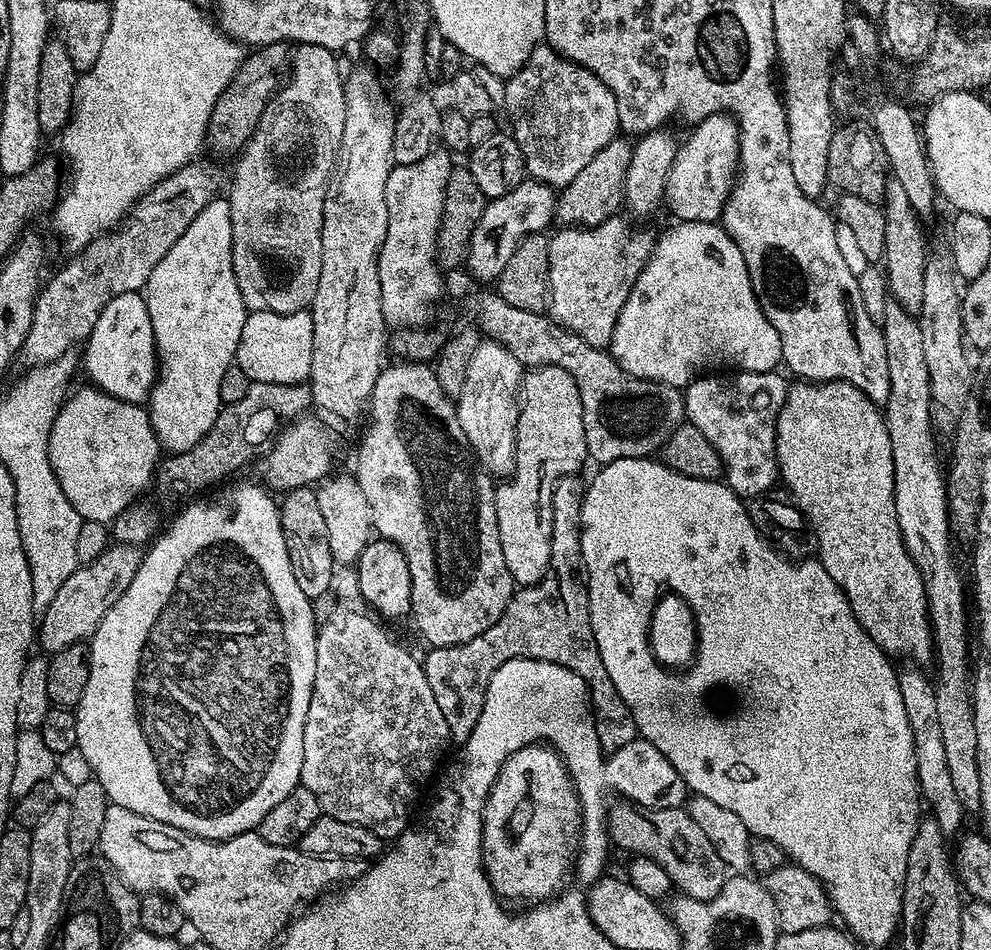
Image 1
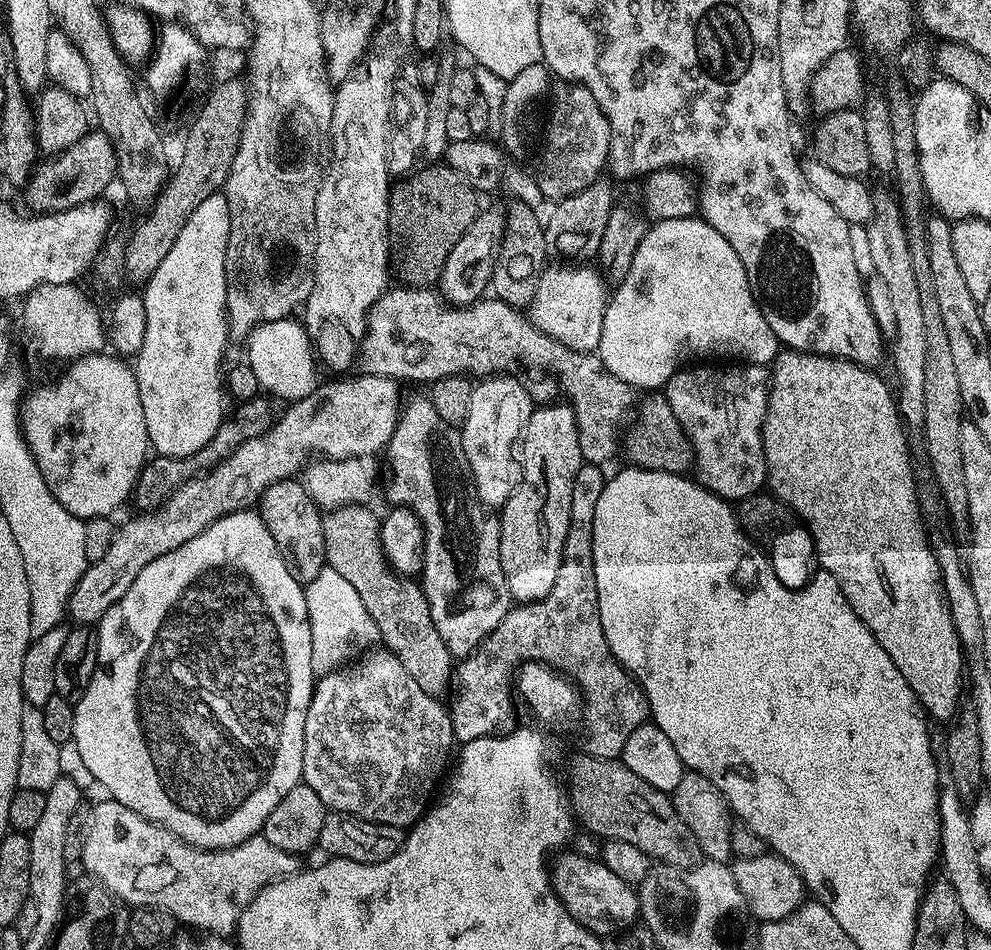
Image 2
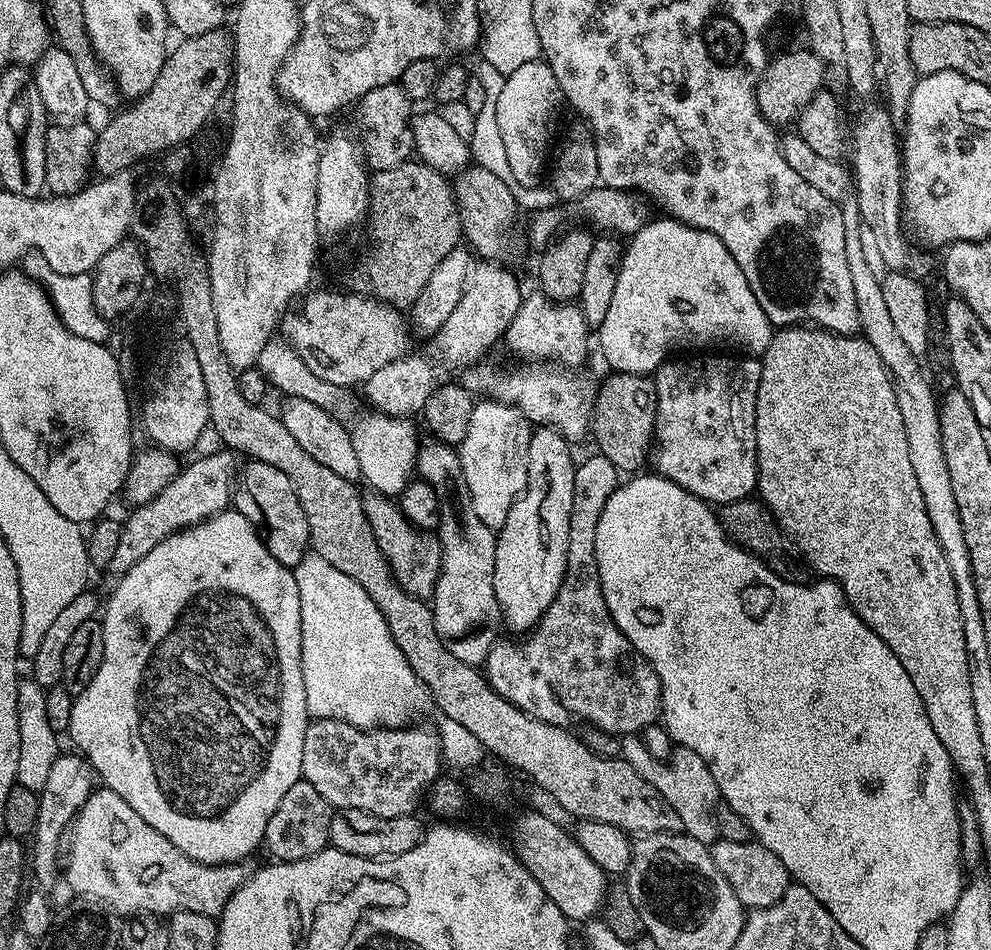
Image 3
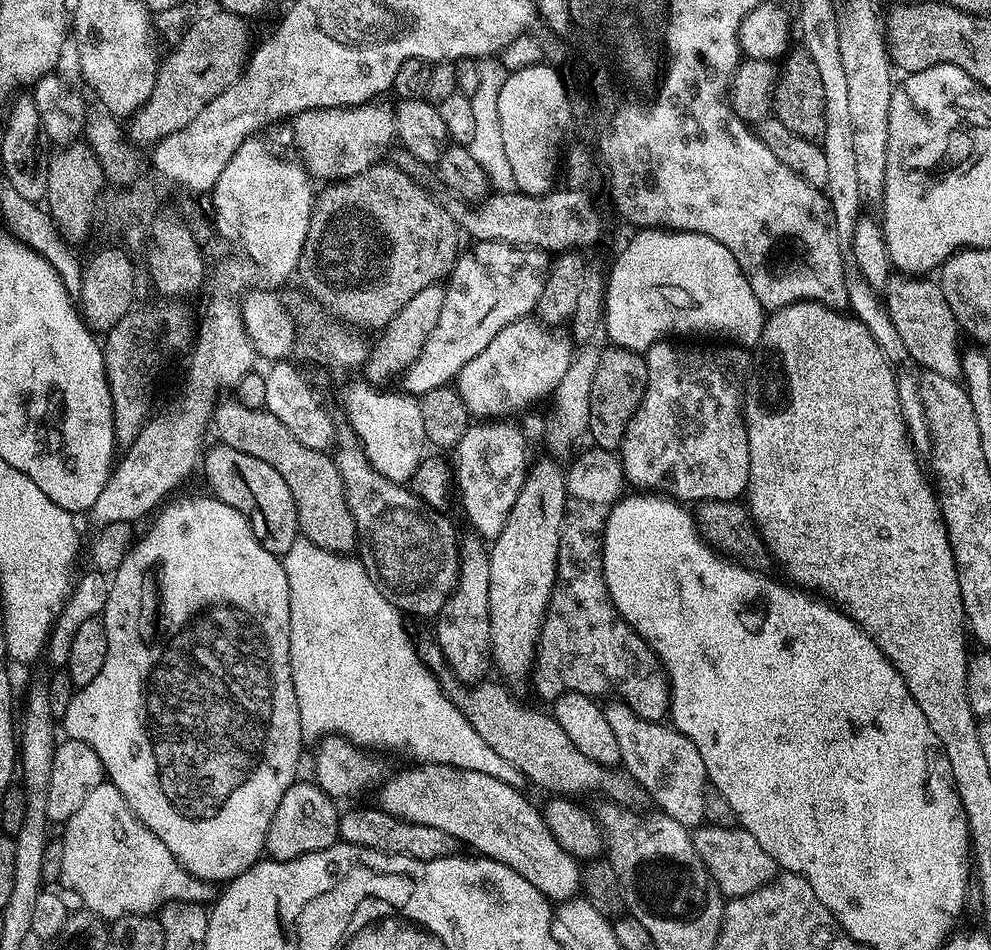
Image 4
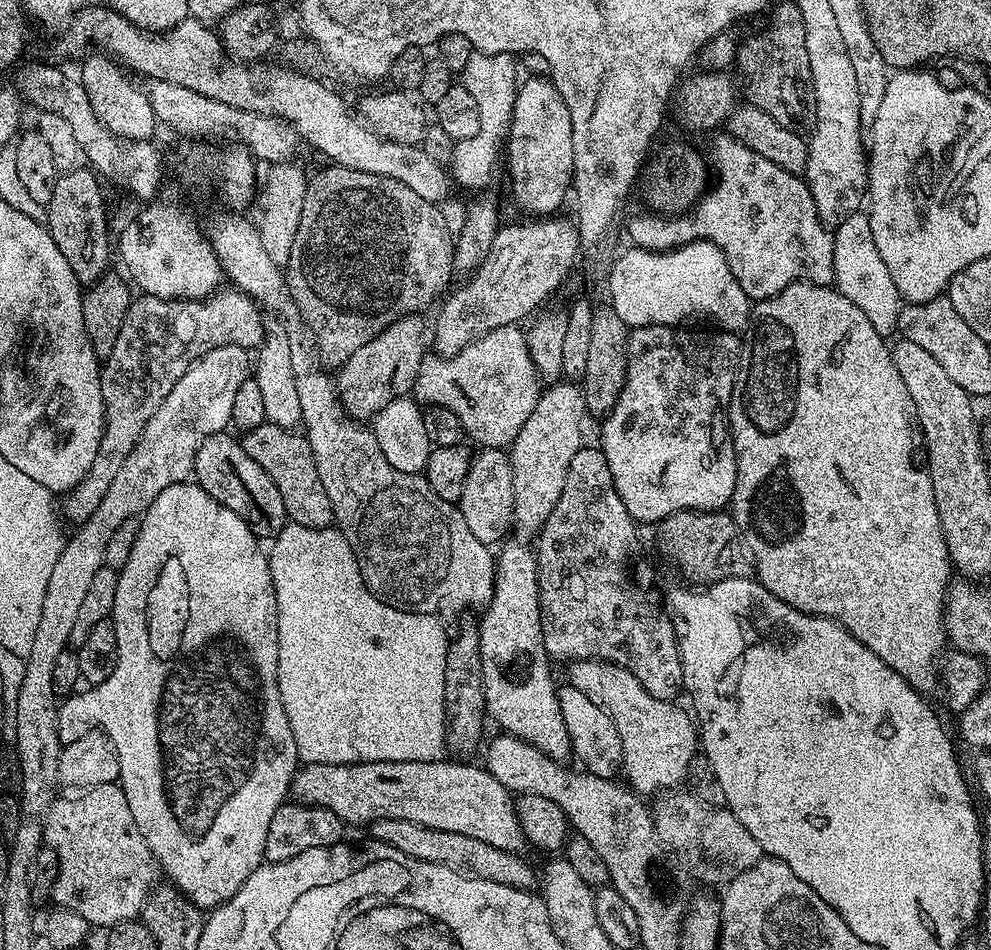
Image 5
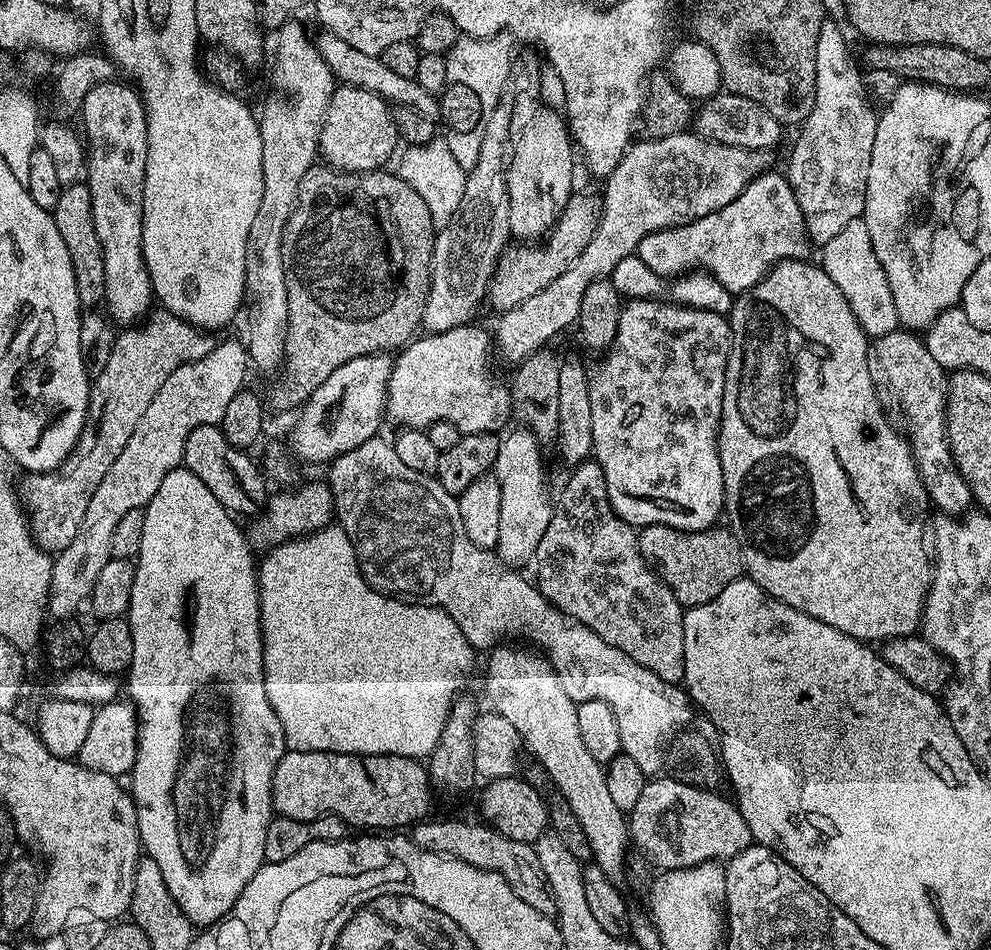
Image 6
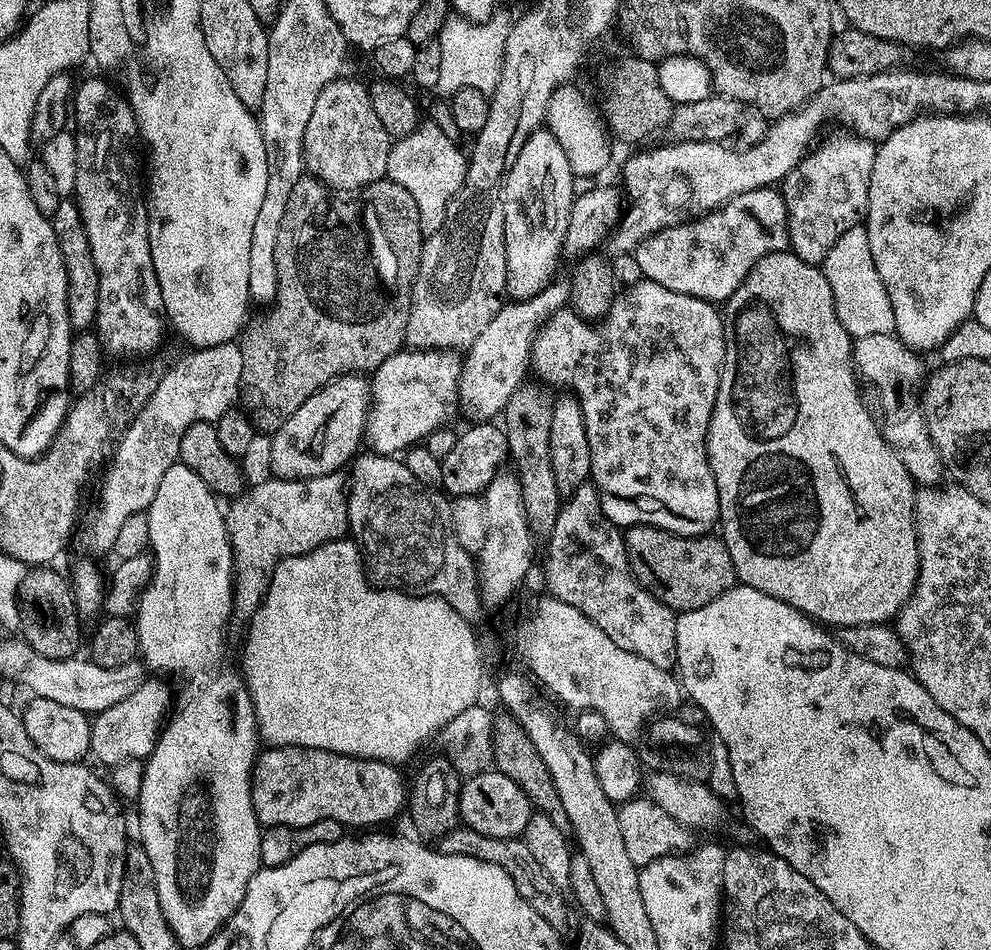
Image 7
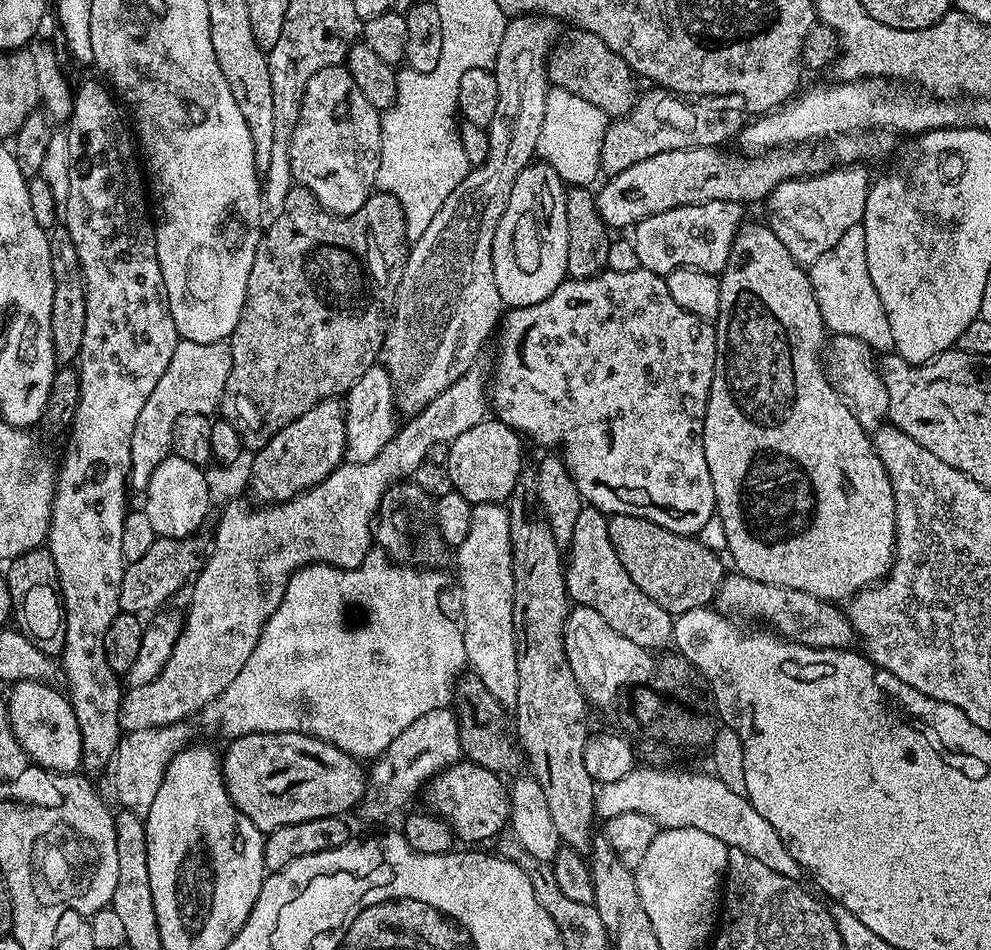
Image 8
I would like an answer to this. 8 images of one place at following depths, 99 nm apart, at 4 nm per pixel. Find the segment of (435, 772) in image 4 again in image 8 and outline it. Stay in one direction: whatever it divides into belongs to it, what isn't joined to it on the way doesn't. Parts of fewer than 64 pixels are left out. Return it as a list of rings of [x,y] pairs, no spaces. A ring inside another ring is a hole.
[[[259,732],[235,737],[229,744],[232,745],[228,753],[222,756],[224,784],[234,806],[242,810],[242,814],[246,814],[262,833],[278,830],[278,826],[306,822],[310,818],[348,814],[364,799],[366,772],[360,769],[363,768],[361,761],[316,736],[304,732]]]

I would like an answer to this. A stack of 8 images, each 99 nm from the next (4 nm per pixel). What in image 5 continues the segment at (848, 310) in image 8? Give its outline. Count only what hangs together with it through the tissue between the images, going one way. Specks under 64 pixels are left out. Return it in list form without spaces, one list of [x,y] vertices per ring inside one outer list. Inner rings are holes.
[[[863,211],[850,214],[840,224],[835,225],[832,232],[834,242],[834,287],[854,302],[870,326],[878,330],[878,334],[885,338],[891,337],[891,332],[898,329],[898,318],[902,301],[898,294],[898,286],[890,278],[890,270],[886,270],[886,262],[882,262],[882,254],[878,254],[878,246],[874,246],[874,233],[870,230],[870,222]]]

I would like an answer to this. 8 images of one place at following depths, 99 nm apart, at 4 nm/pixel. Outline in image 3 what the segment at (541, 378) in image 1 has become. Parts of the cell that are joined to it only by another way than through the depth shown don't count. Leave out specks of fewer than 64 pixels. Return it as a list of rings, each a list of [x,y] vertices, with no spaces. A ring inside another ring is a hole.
[[[537,427],[530,438],[528,481],[524,493],[514,502],[506,522],[498,529],[494,558],[494,594],[498,598],[500,618],[505,629],[527,634],[546,614],[566,570],[566,550],[570,534],[570,510],[574,502],[574,474],[577,461],[572,460],[569,441],[555,428]]]

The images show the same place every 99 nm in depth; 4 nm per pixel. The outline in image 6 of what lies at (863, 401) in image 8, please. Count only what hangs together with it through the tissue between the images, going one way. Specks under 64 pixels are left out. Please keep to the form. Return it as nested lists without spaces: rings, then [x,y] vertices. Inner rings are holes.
[[[897,330],[875,337],[870,348],[875,367],[892,387],[900,408],[904,411],[906,439],[912,448],[912,457],[924,483],[929,501],[940,507],[946,516],[959,517],[973,507],[974,501],[968,480],[958,470],[948,444],[948,376],[946,370],[930,354],[923,339],[915,331]]]

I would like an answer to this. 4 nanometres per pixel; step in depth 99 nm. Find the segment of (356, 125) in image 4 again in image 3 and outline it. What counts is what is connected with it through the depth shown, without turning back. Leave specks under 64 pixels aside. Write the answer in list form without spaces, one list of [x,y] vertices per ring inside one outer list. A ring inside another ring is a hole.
[[[398,82],[378,86],[358,101],[359,108],[360,134],[358,130],[358,140],[362,145],[367,167],[381,172],[390,170],[399,164],[405,164],[414,152],[412,146],[414,104],[408,99],[406,90],[402,90],[402,86]]]

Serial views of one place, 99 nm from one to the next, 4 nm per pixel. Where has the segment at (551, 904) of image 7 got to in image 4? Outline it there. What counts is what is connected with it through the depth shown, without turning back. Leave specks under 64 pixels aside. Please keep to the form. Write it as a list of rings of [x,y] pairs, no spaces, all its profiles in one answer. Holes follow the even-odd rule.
[[[379,806],[345,811],[340,818],[340,840],[346,844],[366,846],[370,850],[388,852],[391,856],[409,856],[415,860],[446,858],[453,855],[458,848],[458,841],[446,834],[446,830],[438,830],[438,826],[422,826],[399,820],[394,814],[385,812]]]

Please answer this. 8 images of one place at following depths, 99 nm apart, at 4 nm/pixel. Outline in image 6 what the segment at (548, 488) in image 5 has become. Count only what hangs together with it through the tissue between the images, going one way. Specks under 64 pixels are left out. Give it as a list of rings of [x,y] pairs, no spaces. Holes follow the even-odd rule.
[[[523,426],[513,427],[508,437],[503,437],[498,446],[492,472],[502,490],[502,510],[498,517],[498,542],[495,553],[508,566],[520,566],[535,557],[538,542],[550,526],[554,507],[553,497],[548,497],[548,472],[544,469],[545,449],[534,438],[534,434]]]

